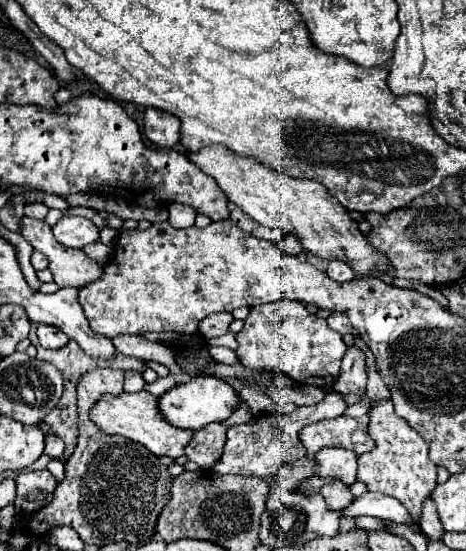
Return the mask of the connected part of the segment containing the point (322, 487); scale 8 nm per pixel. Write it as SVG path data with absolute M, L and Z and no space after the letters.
M312 477L310 481L306 481L306 485L302 487L304 493L314 495L314 493L322 493L326 503L334 509L334 511L342 511L348 505L352 505L354 495L348 491L348 485L344 485L338 479L320 479L320 477Z

